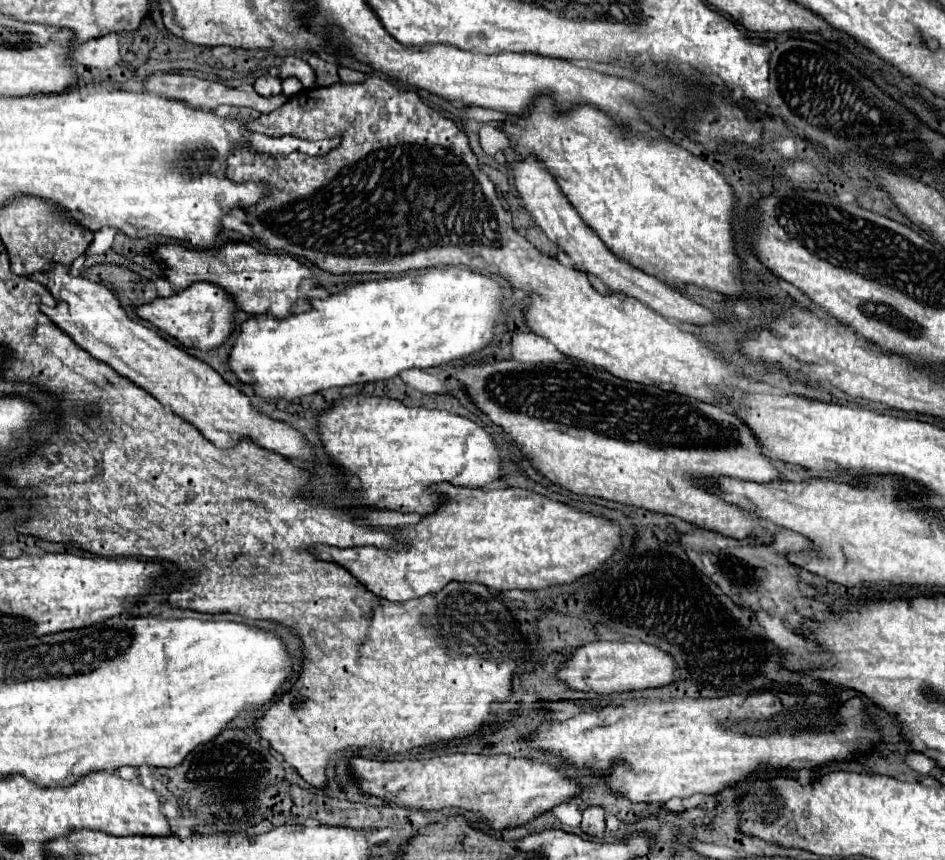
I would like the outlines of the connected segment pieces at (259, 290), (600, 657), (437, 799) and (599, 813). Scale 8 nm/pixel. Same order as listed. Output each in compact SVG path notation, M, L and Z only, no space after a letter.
M227 243L219 251L195 251L195 249L187 249L181 245L161 245L159 259L165 265L167 279L175 291L183 291L185 287L189 287L195 281L209 281L209 283L215 283L215 285L227 289L233 295L239 309L243 309L251 315L265 313L265 315L273 315L275 319L279 319L279 317L289 317L289 315L301 313L305 307L311 307L309 293L313 289L319 289L319 283L311 275L311 269L307 265L303 265L301 261L297 261L295 257L263 253L263 251L257 251L255 247L251 247L249 243Z
M595 641L579 647L575 655L561 667L559 675L571 689L593 691L593 693L615 693L615 691L635 691L647 687L663 687L675 679L675 659L659 651L659 647L651 647L643 641Z
M455 753L417 761L375 761L353 757L349 763L357 785L367 795L399 807L443 809L455 805L461 809L471 809L481 813L481 817L487 819L493 829L525 825L551 811L561 801L573 799L579 791L577 779L563 777L555 765L511 755Z
M589 807L583 811L583 821L581 829L589 835L603 835L605 831L605 819L603 819L603 809L601 807Z

